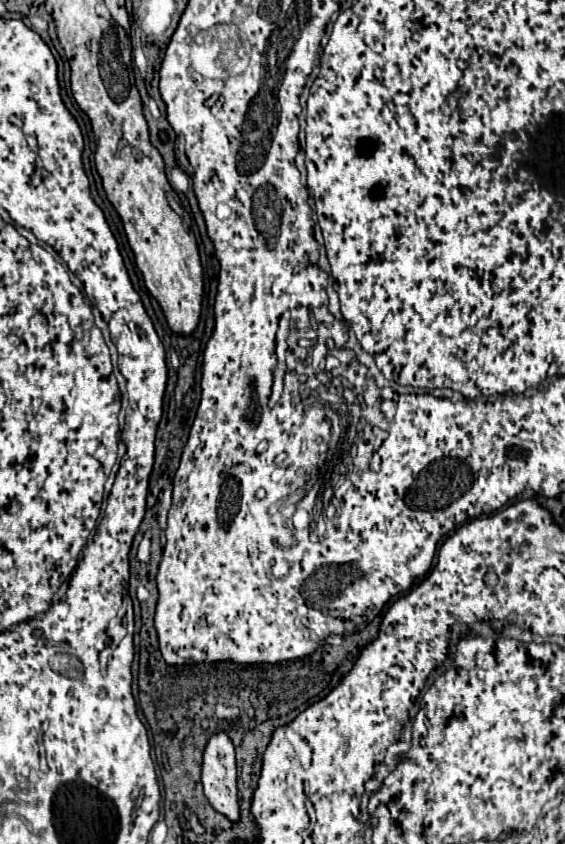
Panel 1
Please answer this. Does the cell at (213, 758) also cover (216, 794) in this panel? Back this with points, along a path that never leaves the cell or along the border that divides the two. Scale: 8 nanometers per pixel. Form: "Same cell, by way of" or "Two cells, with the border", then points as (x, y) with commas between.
Same cell, by way of (207, 787)

